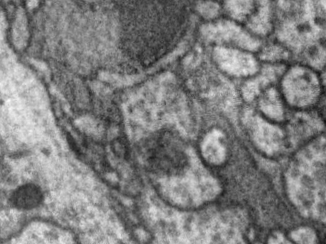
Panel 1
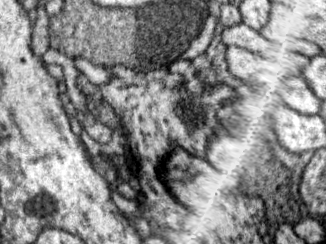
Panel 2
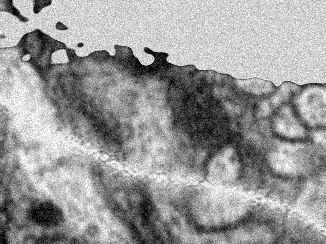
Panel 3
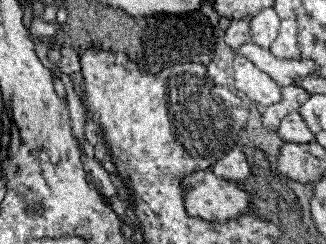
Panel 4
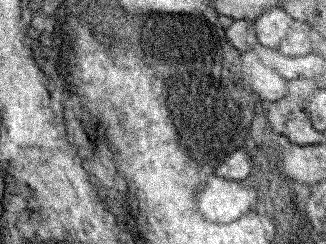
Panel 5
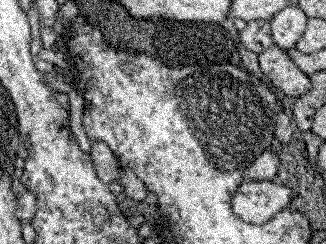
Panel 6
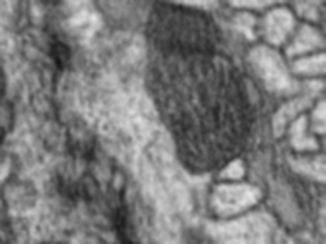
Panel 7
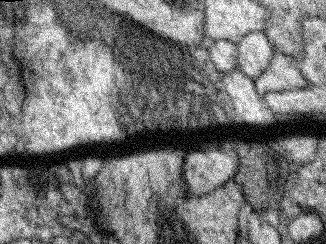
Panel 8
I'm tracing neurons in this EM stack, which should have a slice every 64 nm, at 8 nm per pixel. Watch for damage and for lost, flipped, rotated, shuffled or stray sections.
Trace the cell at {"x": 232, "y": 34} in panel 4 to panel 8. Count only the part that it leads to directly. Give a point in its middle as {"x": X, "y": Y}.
{"x": 224, "y": 55}

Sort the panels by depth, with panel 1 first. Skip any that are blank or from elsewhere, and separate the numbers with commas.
1, 2, 3, 4, 5, 6, 7, 8

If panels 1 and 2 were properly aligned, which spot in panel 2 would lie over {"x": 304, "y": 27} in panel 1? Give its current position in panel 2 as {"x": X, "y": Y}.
{"x": 315, "y": 19}

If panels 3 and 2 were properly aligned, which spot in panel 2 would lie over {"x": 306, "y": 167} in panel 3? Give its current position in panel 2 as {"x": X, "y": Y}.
{"x": 323, "y": 143}

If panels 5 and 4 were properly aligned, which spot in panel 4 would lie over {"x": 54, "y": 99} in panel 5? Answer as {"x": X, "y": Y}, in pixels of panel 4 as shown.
{"x": 59, "y": 95}

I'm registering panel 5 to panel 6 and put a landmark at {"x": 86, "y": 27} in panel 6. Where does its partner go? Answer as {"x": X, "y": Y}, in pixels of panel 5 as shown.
{"x": 75, "y": 8}

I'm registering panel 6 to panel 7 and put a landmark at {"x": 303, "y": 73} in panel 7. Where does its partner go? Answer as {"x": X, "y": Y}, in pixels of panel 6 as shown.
{"x": 319, "y": 68}

